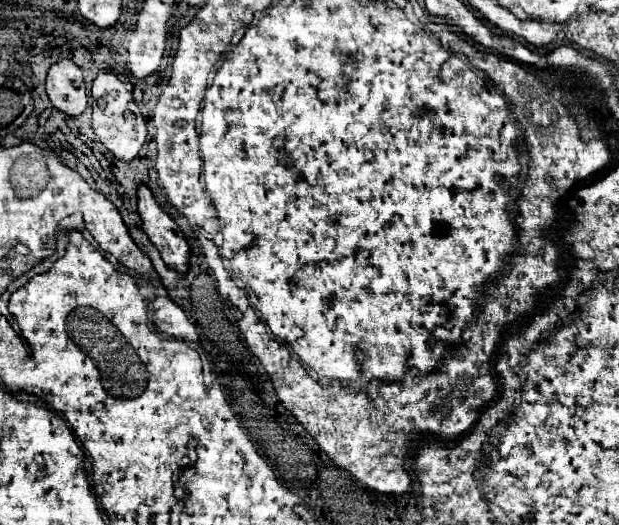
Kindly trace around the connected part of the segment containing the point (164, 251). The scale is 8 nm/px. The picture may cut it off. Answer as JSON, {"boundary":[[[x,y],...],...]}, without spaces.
{"boundary":[[[146,184],[138,186],[136,196],[144,232],[160,250],[160,256],[166,262],[166,266],[184,274],[188,270],[188,242],[182,236],[180,228],[166,212],[162,212]]]}

